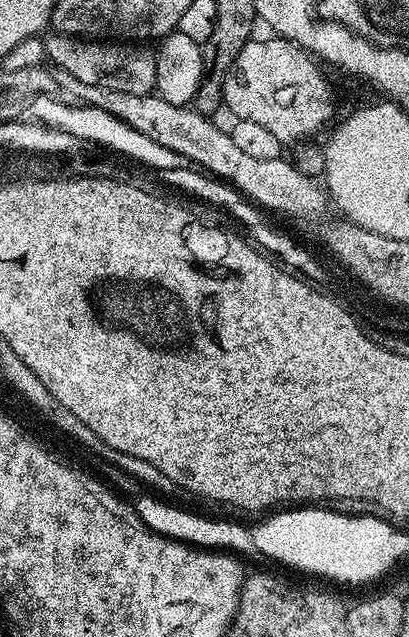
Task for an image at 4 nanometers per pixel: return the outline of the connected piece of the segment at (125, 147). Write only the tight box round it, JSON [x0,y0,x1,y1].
[22,95,191,171]

